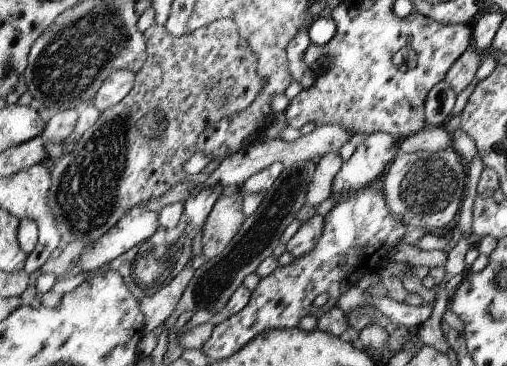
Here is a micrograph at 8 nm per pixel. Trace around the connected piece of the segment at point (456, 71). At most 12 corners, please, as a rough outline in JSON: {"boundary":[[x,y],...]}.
{"boundary":[[472,45],[445,75],[459,95],[476,77],[483,54]]}

